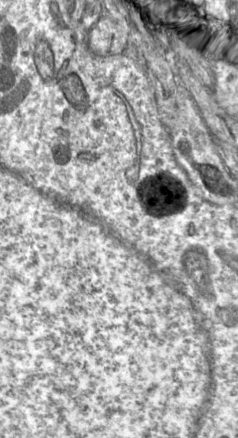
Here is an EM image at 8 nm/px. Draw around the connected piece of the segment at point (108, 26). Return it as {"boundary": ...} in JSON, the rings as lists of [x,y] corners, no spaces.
{"boundary":[[[101,17],[88,31],[87,43],[95,55],[113,56],[123,54],[131,38],[130,30],[121,29],[112,20]]]}

